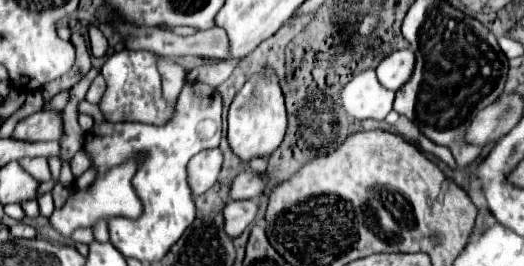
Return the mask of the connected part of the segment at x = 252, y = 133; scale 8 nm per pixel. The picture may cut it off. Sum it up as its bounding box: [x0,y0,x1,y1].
[228,66,286,162]

